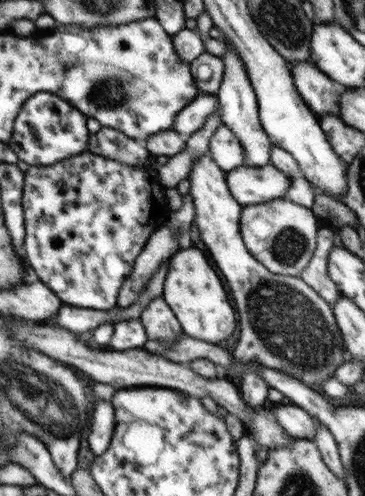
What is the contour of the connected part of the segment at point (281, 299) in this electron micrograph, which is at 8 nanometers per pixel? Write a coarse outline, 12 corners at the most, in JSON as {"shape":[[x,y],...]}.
{"shape":[[209,153],[195,225],[238,310],[236,365],[319,389],[347,360],[332,306],[248,252],[243,206]]}

